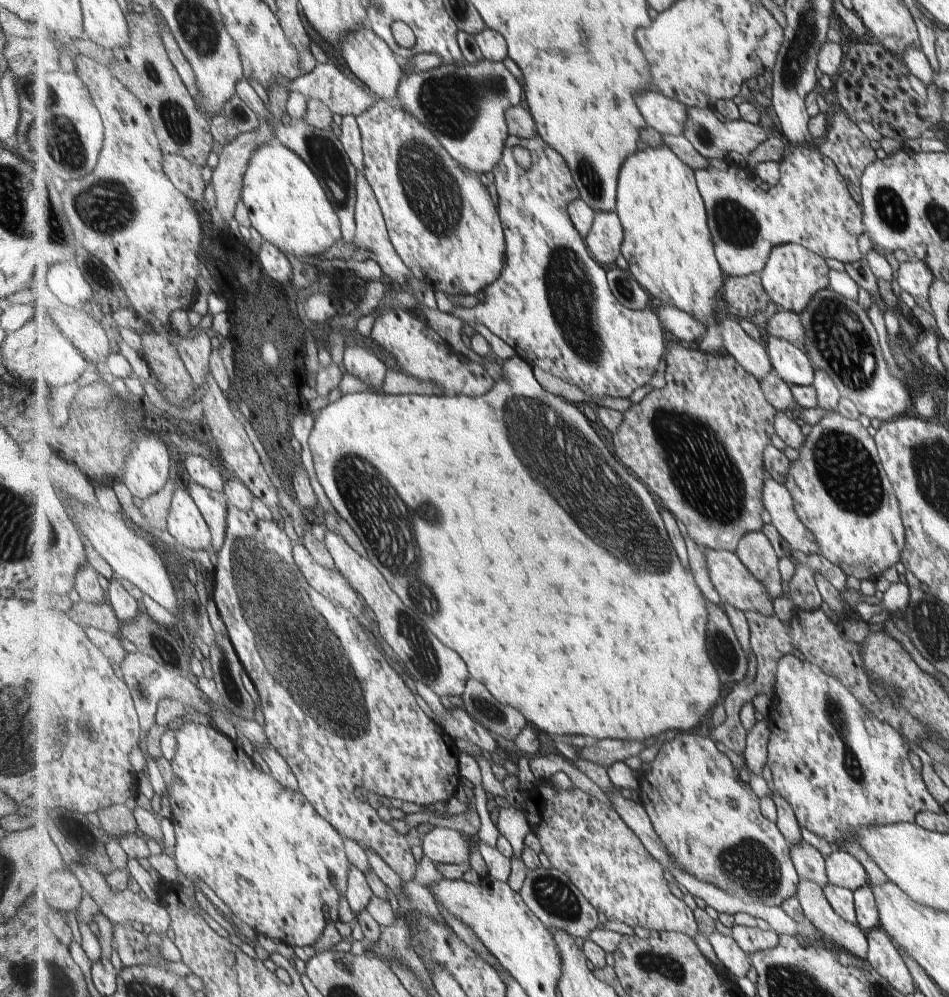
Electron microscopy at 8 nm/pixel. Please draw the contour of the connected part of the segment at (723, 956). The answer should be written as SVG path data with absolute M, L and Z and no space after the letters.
M713 932L708 936L716 956L720 962L732 973L734 978L745 978L751 970L752 962L749 955L737 944L733 935L725 936L721 932Z

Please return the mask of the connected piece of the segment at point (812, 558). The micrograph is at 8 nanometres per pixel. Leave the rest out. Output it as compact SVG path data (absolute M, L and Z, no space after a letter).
M820 554L798 555L791 559L795 573L790 580L788 596L794 603L794 611L817 610L825 607L823 596L815 576L821 572L839 592L847 592L847 574L841 566Z

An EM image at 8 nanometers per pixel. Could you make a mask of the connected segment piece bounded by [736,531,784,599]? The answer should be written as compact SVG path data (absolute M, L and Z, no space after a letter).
M763 532L747 534L739 542L739 550L736 553L745 562L745 566L755 574L755 578L759 578L767 586L771 598L783 596L779 558L773 544Z

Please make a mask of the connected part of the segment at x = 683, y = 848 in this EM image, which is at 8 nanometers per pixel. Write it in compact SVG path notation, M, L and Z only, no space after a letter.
M696 732L679 733L671 739L670 742L665 742L665 744L661 745L657 756L654 758L654 761L651 762L650 769L646 772L639 772L638 779L638 800L647 811L647 814L649 814L655 832L659 834L659 838L663 840L663 844L669 848L669 852L677 858L677 862L679 862L679 866L681 866L683 870L687 870L689 874L693 874L695 878L699 878L699 880L705 882L705 884L713 884L713 886L717 886L717 888L721 888L721 890L725 890L725 892L729 892L729 894L735 894L735 896L739 896L739 898L744 898L745 900L751 899L756 902L765 903L767 906L782 907L783 902L797 896L799 883L802 879L794 864L790 843L786 839L786 835L782 833L777 823L771 822L771 819L768 819L766 815L762 813L761 798L741 781L739 772L737 768L733 768L729 756L717 748L715 740L712 740L711 737L703 737Z

